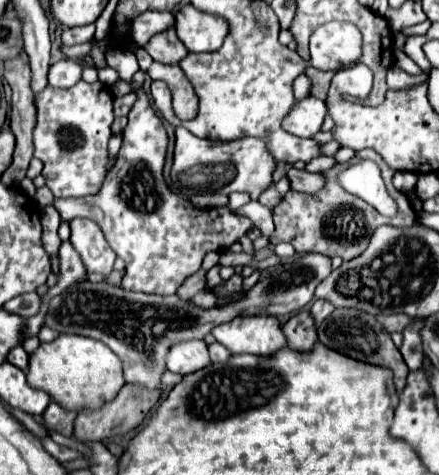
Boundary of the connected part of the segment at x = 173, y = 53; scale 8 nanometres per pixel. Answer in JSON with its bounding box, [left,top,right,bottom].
[145,27,187,65]

